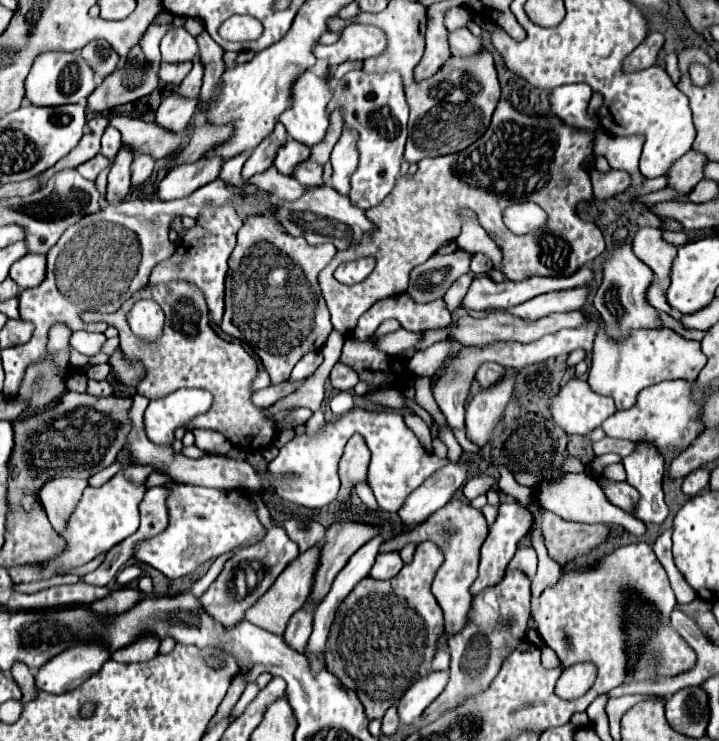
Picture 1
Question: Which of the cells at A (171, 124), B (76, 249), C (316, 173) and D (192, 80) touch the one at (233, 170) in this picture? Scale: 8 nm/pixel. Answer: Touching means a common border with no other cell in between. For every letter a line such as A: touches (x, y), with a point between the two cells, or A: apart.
A: apart
B: touches (231, 184)
C: apart
D: apart

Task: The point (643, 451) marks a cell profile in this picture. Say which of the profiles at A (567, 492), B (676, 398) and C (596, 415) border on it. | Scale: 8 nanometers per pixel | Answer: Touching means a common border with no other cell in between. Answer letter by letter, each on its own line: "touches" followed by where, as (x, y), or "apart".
A: touches (637, 518)
B: touches (647, 442)
C: apart

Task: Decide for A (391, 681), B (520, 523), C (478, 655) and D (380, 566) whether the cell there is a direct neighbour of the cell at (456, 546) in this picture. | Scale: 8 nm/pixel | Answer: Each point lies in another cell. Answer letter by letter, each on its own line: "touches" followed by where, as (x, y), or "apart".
A: touches (434, 578)
B: touches (478, 562)
C: touches (469, 618)
D: touches (388, 551)

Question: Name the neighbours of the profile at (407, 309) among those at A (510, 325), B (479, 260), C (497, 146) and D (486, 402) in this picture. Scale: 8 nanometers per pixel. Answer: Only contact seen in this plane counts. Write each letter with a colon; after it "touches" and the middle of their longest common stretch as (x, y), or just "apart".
A: touches (436, 328)
B: apart
C: touches (373, 305)
D: apart

